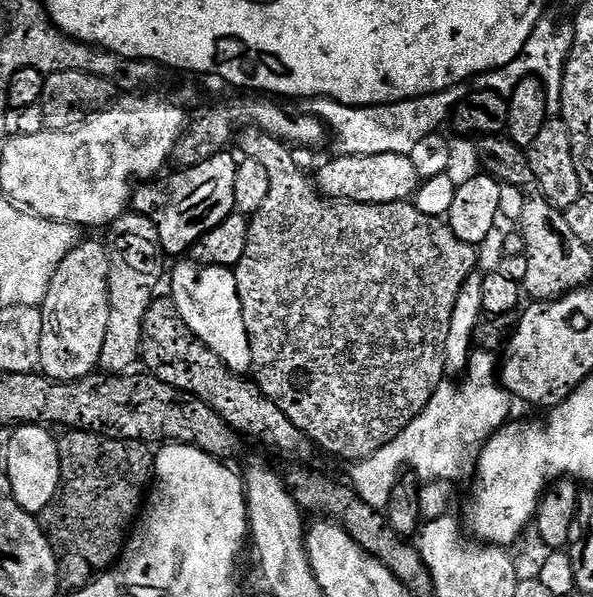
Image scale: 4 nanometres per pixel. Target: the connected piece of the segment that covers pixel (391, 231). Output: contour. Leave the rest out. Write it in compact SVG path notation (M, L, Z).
M246 129L238 135L240 146L246 157L265 164L269 172L269 196L257 213L250 215L249 240L245 244L245 256L234 266L237 292L241 296L241 308L245 316L245 328L249 332L251 349L251 369L254 382L263 389L265 396L301 428L320 451L328 450L339 458L348 458L348 463L362 462L373 456L379 449L413 421L429 404L430 397L444 381L444 358L446 356L446 337L449 336L450 321L458 294L471 274L476 273L476 247L463 243L454 235L443 218L425 216L415 207L414 201L394 202L393 204L361 204L360 202L341 202L325 200L319 193L316 183L307 179L305 171L294 158L292 147L279 142L260 130Z

